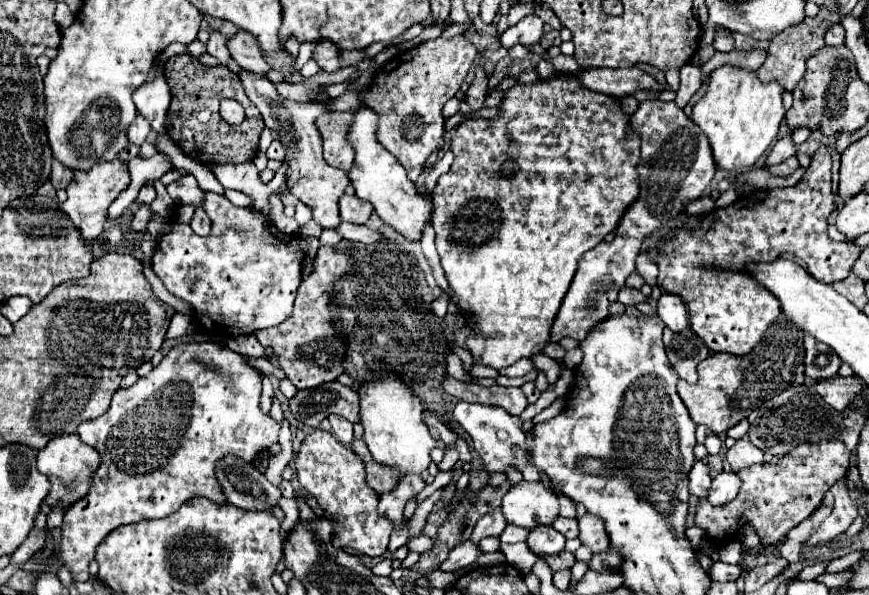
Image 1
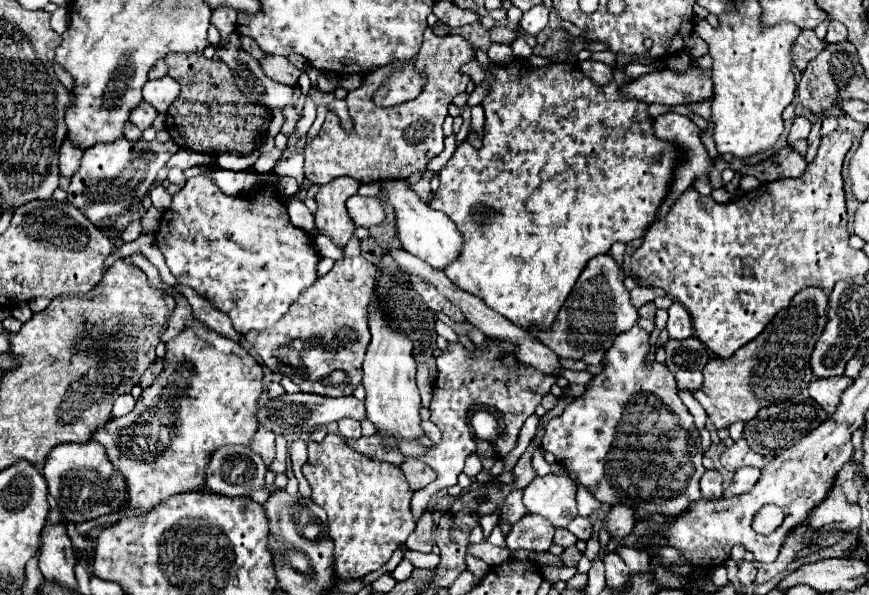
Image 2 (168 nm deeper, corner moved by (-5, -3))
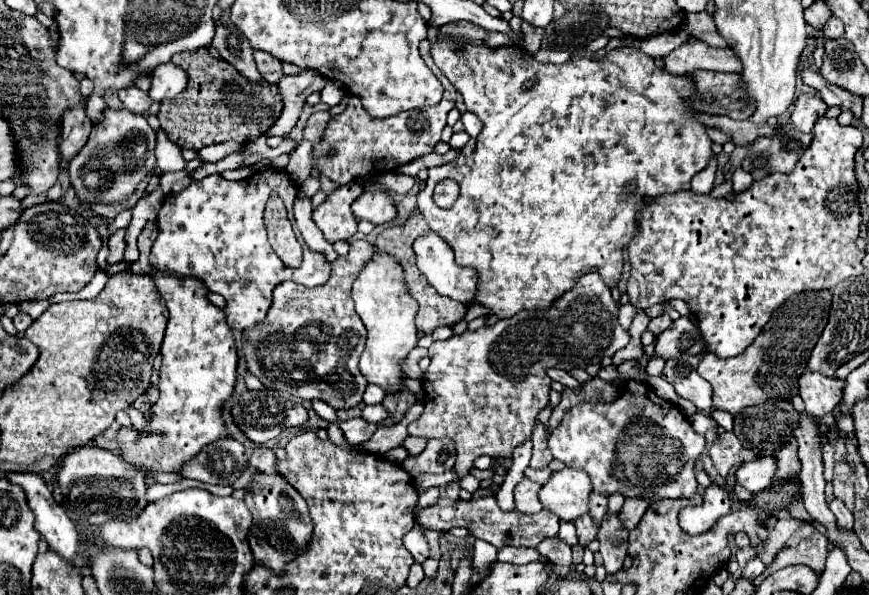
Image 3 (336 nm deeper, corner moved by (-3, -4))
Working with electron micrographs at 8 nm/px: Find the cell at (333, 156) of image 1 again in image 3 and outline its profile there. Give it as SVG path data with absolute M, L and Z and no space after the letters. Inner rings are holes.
M424 39L420 43L420 55L422 55L424 63L428 67L432 67L434 75L444 85L442 101L428 109L412 109L408 113L398 113L396 117L386 117L386 119L376 117L374 119L362 107L360 97L350 97L348 107L340 115L330 119L330 123L324 129L324 135L320 137L320 141L314 143L312 161L320 175L328 177L330 181L334 181L338 185L346 185L346 183L352 183L362 177L378 177L380 173L396 171L400 165L406 165L406 163L434 151L434 145L440 141L440 133L446 125L446 115L454 107L456 89L442 75L442 71L434 65L428 39Z

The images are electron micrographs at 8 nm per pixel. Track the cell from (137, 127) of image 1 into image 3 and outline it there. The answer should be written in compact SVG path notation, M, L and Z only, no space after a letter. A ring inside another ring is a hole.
M138 87L120 89L120 91L118 91L118 97L120 97L120 101L124 103L124 107L126 107L128 111L136 113L136 115L144 115L144 113L150 109L150 105L152 105L152 99L150 99L144 91L140 91Z

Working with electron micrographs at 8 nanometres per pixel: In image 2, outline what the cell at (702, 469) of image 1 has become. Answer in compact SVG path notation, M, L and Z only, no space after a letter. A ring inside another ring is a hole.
M716 470L704 472L704 476L700 480L700 488L702 488L702 494L706 498L722 498L724 496L724 486L722 486L720 472L716 472Z

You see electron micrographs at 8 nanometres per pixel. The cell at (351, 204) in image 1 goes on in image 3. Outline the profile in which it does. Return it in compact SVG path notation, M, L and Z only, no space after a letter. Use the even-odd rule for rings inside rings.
M364 191L352 203L352 211L358 219L372 221L374 225L388 223L396 217L396 207L384 191Z

